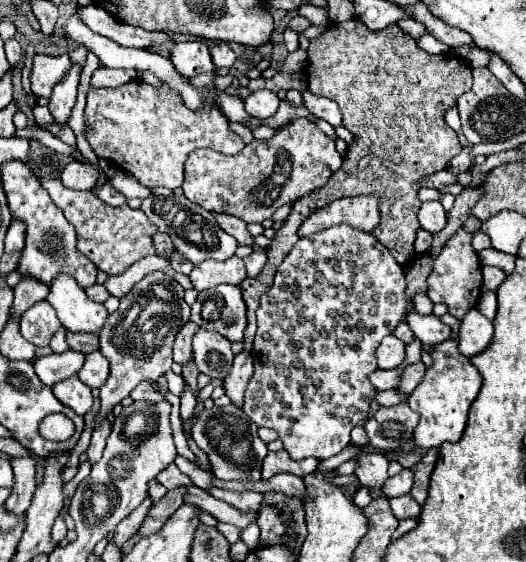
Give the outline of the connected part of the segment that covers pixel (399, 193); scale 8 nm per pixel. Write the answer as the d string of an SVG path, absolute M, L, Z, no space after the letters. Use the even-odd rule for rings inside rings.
M359 19L331 23L323 35L311 39L307 55L307 89L339 105L343 127L353 133L355 143L347 147L343 165L329 183L301 197L301 201L291 207L289 217L271 239L265 269L257 277L247 277L241 283L249 319L243 339L245 351L253 349L259 297L271 287L285 253L299 241L297 229L313 211L339 197L381 195L381 223L373 231L373 237L391 251L399 265L407 265L415 255L413 241L419 229L417 211L421 201L417 197L417 183L427 175L443 171L449 161L461 153L457 133L445 123L447 109L453 107L457 97L469 91L471 85L471 67L461 57L425 53L397 23L381 31L371 31Z

